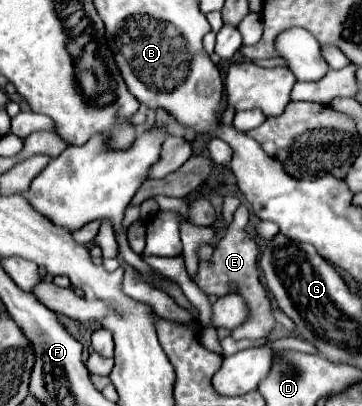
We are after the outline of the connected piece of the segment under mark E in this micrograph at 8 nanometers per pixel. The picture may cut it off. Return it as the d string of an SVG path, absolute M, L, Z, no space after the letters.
M240 205L234 213L232 223L228 225L224 237L218 241L214 255L212 255L212 263L200 263L200 271L196 277L192 277L200 289L204 289L208 295L226 295L230 293L230 283L238 283L238 293L244 295L248 307L250 307L250 319L246 323L242 323L238 329L232 329L232 337L236 341L240 339L266 339L276 321L270 313L270 299L268 299L268 291L262 287L260 283L260 275L258 275L258 243L254 241L254 237L248 233L248 207Z

